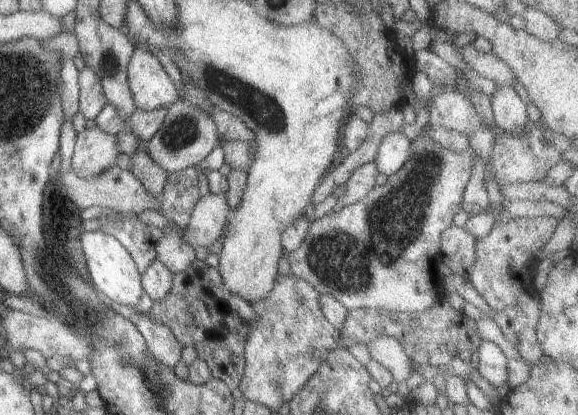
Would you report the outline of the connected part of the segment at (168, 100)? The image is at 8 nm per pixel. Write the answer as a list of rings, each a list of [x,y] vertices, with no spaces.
[[[135,48],[126,67],[127,85],[137,109],[167,107],[180,98],[161,62],[146,49]]]

